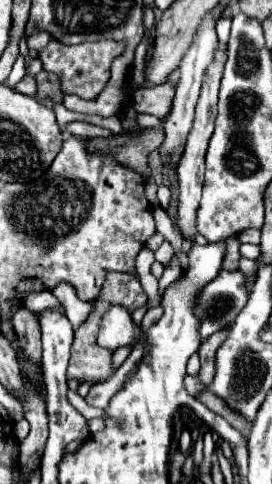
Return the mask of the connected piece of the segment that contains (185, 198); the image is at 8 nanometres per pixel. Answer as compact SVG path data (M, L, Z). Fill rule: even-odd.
M218 42L214 50L214 60L206 68L204 78L202 78L202 88L200 88L200 98L196 104L196 116L194 116L194 126L188 134L188 142L182 154L182 160L178 164L178 228L184 238L190 238L194 242L196 238L196 210L200 206L200 196L202 196L202 184L204 184L204 156L208 148L208 140L214 132L214 120L216 120L216 106L218 106L218 88L220 88L220 78L226 62L226 44Z

